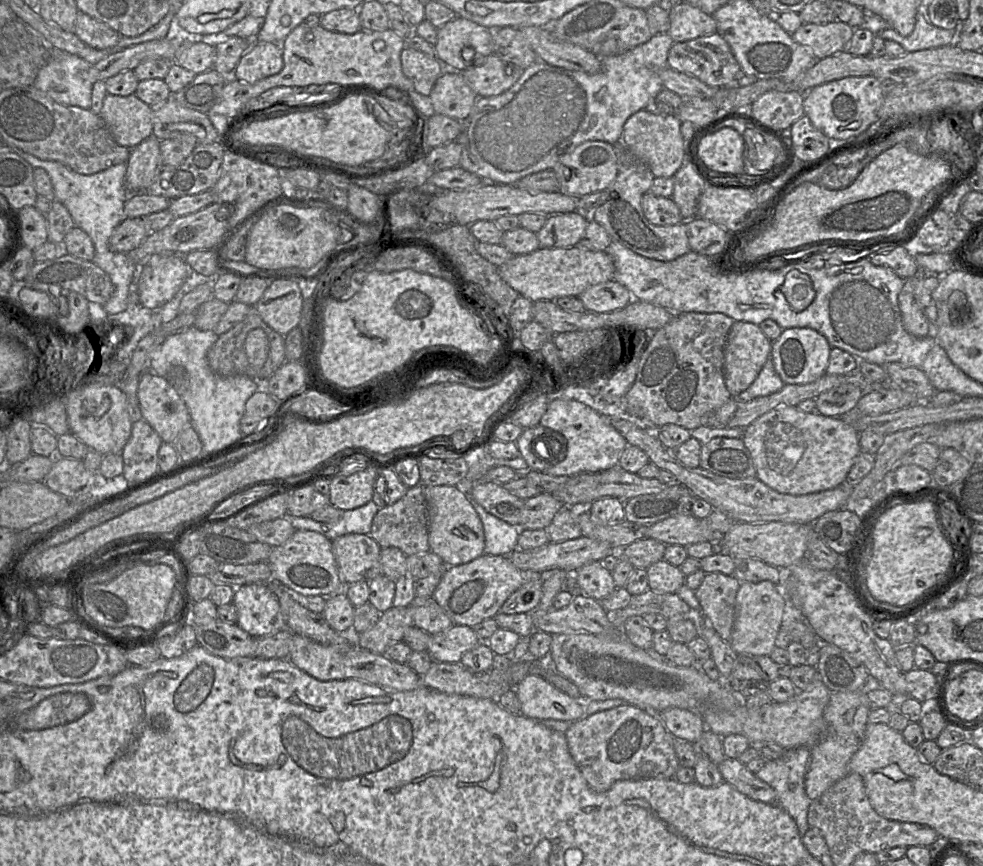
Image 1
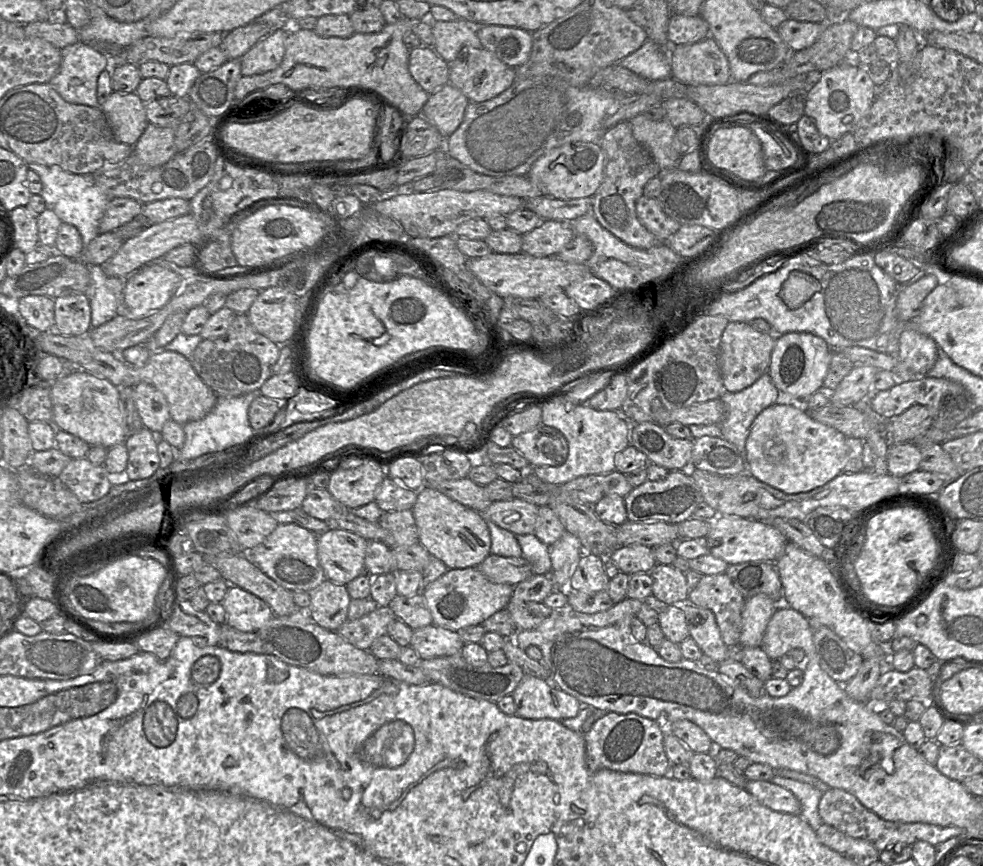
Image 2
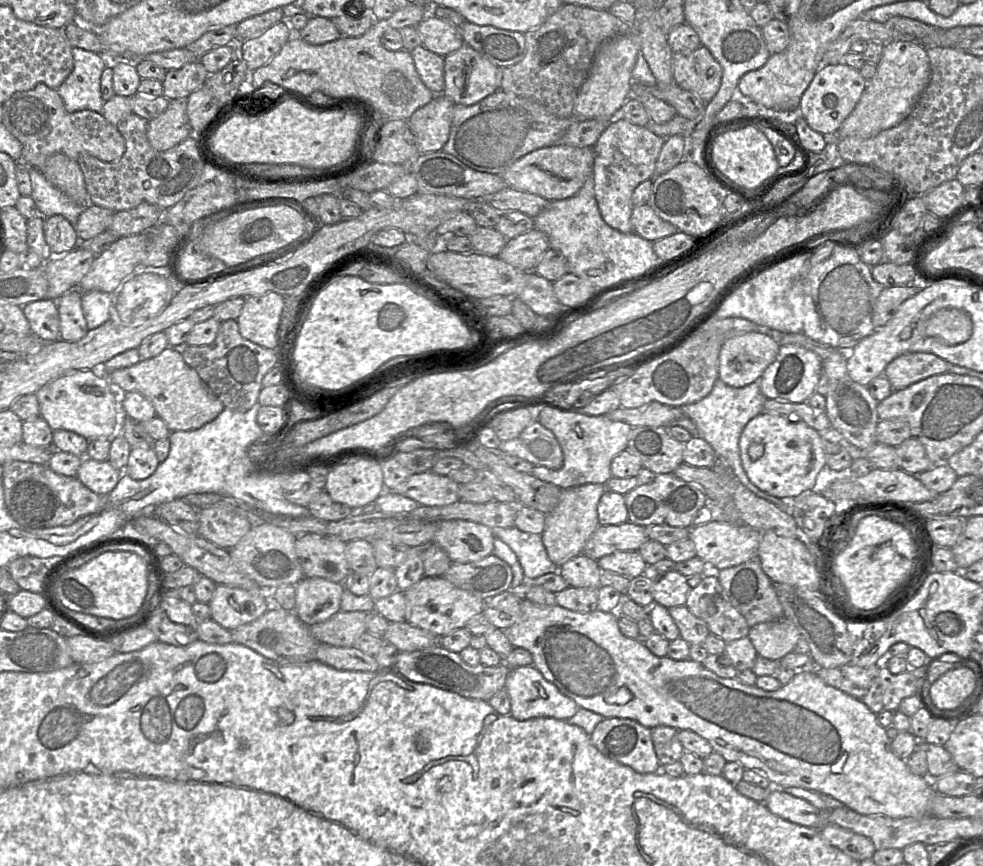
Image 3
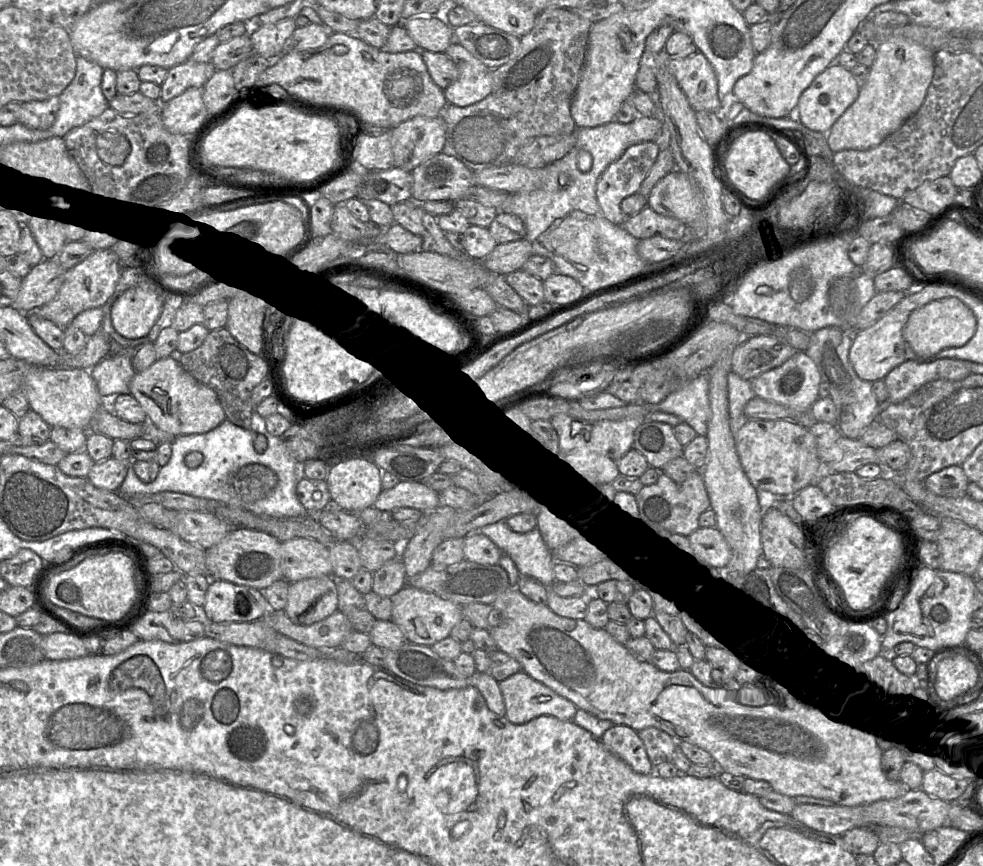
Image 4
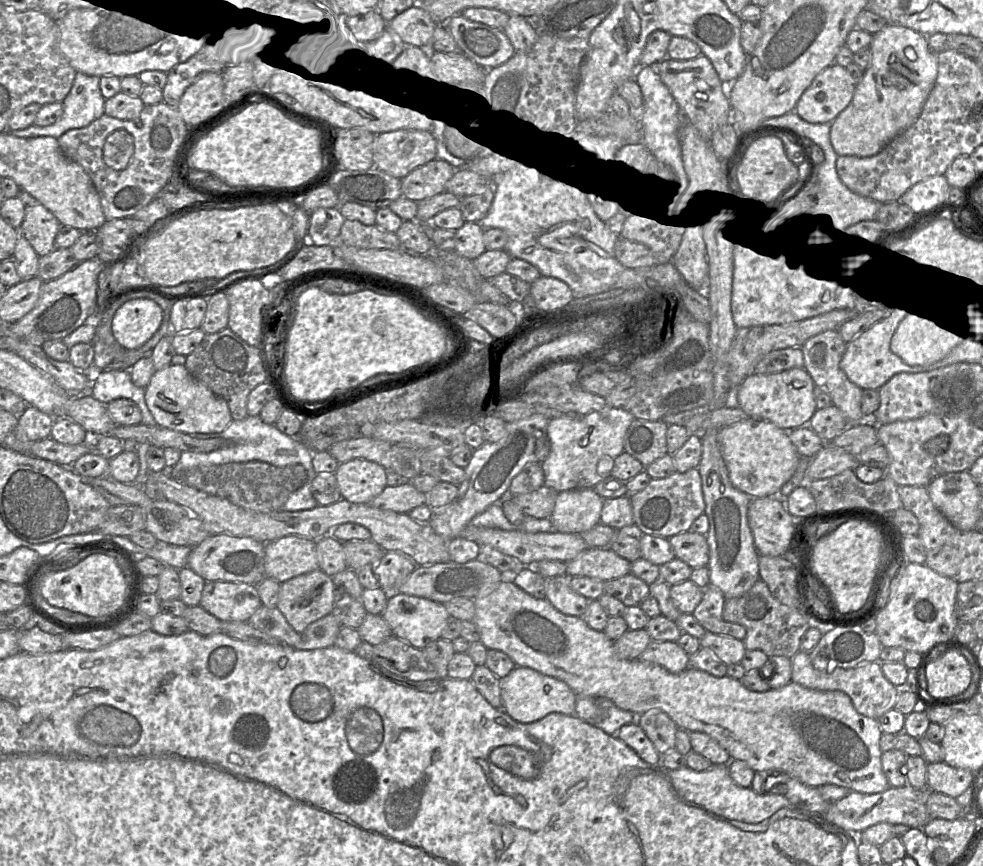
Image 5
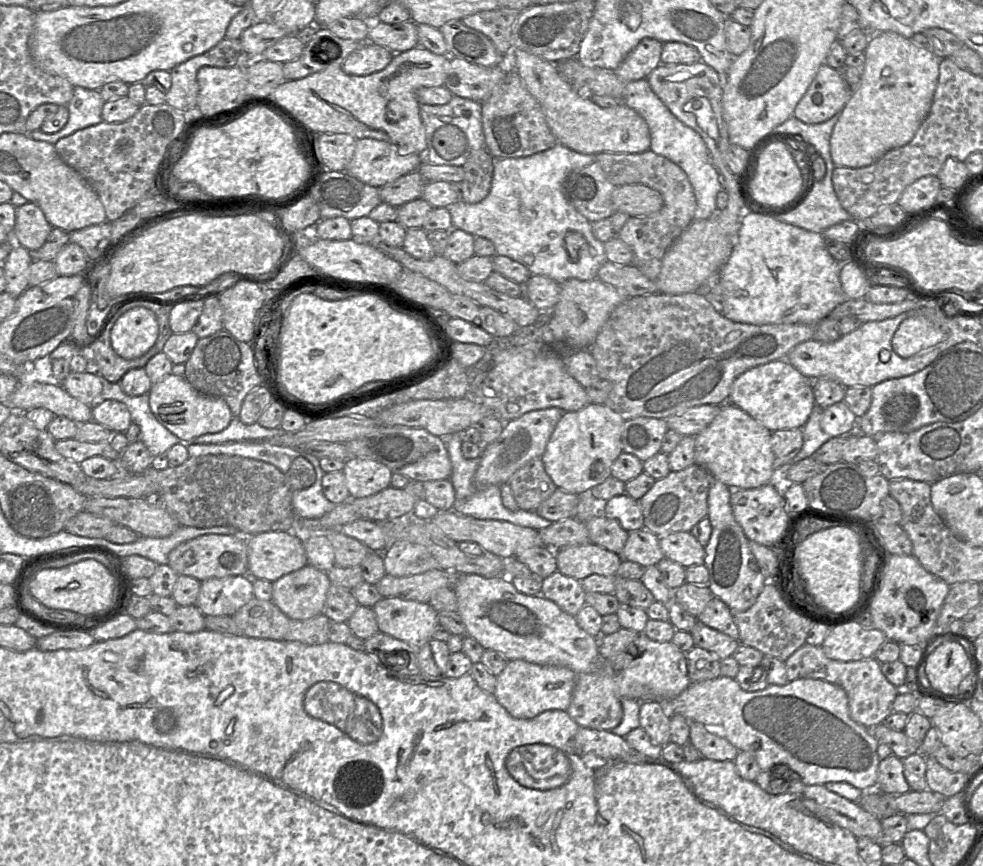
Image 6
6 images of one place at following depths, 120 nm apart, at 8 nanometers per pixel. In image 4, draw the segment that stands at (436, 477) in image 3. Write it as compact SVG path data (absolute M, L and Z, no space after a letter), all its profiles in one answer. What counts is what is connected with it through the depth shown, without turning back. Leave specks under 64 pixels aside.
M401 481L390 489L382 490L373 506L388 512L402 507L428 512L436 509L439 503L439 493L424 483Z

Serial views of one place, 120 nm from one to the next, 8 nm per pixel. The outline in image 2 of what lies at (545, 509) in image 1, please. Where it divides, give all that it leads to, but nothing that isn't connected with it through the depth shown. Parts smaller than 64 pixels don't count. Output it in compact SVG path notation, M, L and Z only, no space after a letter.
M512 498L510 500L493 501L482 514L497 526L515 535L533 534L539 507L525 500Z

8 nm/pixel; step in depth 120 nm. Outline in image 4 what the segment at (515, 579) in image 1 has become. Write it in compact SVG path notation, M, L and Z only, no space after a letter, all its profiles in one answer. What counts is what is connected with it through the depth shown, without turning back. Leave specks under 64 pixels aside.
M408 584L390 598L393 605L391 620L399 626L408 642L414 644L431 647L450 636L453 627L463 619L462 606Z

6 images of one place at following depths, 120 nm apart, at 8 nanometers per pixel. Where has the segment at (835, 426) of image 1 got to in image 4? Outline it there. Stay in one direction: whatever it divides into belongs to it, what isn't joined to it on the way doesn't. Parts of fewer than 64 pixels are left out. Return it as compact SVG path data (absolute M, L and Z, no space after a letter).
M747 420L734 433L740 464L756 490L793 496L811 483L819 465L817 444L802 423L792 420Z

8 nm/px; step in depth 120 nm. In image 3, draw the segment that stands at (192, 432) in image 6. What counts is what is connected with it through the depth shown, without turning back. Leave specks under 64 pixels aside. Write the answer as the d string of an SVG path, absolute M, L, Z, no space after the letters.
M170 346L156 357L114 370L105 376L115 391L139 392L147 397L170 431L198 429L215 419L225 408L196 370L184 361L182 354Z

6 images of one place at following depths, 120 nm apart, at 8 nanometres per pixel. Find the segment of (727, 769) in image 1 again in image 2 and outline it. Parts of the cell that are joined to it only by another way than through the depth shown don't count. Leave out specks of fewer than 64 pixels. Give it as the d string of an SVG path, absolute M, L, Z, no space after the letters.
M747 780L745 789L764 806L779 812L800 815L798 799L787 789L771 781Z

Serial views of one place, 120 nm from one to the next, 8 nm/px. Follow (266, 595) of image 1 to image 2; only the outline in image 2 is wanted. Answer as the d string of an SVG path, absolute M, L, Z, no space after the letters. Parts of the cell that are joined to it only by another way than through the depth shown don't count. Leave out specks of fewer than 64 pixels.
M230 585L220 603L226 612L225 623L242 632L256 632L274 617L267 603L238 586Z

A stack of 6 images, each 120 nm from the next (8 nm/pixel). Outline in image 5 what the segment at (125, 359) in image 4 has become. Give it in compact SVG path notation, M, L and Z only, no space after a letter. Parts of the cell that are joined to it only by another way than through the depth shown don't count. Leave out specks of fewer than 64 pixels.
M129 370L95 371L88 392L103 404L108 404L118 398L130 399L141 411L142 424L156 424L145 402L145 388L138 387L132 382Z

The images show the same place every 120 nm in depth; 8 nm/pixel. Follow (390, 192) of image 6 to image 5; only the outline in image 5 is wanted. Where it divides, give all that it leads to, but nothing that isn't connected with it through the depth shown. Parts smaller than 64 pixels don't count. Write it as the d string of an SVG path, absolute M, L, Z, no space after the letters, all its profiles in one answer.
M436 158L429 161L428 163L414 169L401 179L402 196L412 201L419 202L440 194L445 191L446 183L454 175L455 171L456 169L445 160Z

